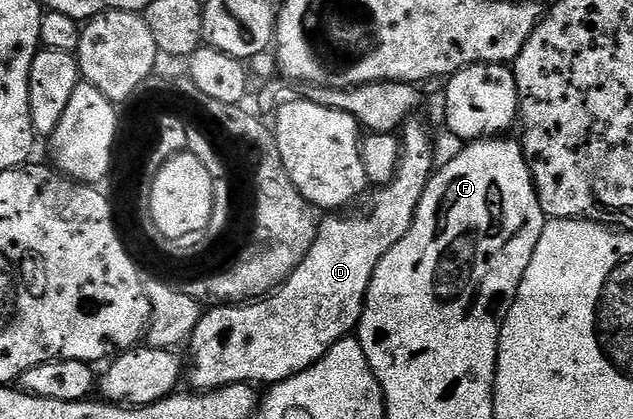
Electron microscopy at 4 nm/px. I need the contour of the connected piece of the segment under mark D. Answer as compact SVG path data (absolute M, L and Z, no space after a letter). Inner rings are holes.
M408 121L401 128L399 168L391 181L376 186L366 196L368 199L363 211L324 214L318 220L319 233L315 236L309 253L280 287L276 287L270 295L250 303L220 305L202 312L196 329L189 338L192 359L191 363L189 359L185 367L186 382L191 382L195 391L215 391L218 387L234 383L280 383L321 361L321 357L325 357L325 353L329 353L329 349L333 349L337 341L348 338L358 328L373 273L381 257L385 257L385 253L389 253L389 249L393 249L393 245L397 245L397 241L401 241L405 233L409 233L415 220L417 205L427 188L427 181L437 167L431 135L425 124L415 122Z

